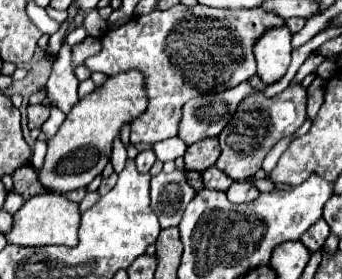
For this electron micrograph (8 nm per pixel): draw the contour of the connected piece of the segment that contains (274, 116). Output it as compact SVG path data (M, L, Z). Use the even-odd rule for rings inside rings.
M301 82L287 86L281 94L273 98L267 98L261 90L255 90L237 106L231 122L219 134L221 156L215 166L233 180L245 180L253 176L261 168L265 154L283 136L297 132L305 118L307 118L307 90L301 86Z

